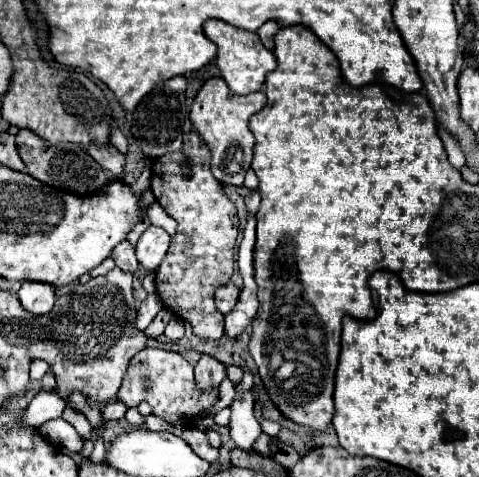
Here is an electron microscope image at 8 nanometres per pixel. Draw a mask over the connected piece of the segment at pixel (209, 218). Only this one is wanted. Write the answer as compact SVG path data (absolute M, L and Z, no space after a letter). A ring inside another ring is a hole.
M197 131L183 137L183 149L155 159L151 189L157 203L179 225L169 253L157 269L157 293L165 307L193 325L195 335L219 339L223 335L223 313L215 307L215 291L227 285L233 275L233 247L239 235L239 221L235 203L211 173L211 153ZM183 169L189 169L191 175L185 177Z

